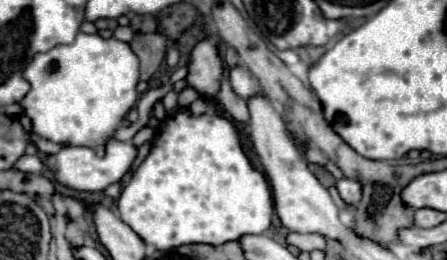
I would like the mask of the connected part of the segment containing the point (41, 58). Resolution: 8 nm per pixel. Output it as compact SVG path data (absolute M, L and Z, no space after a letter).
M79 33L73 43L57 45L51 51L35 55L23 71L23 79L29 81L29 93L19 101L25 115L31 119L31 131L43 139L59 145L85 145L103 151L107 139L113 139L119 123L137 103L137 83L139 83L139 57L131 51L129 43L115 37L101 37L99 33L87 35Z

